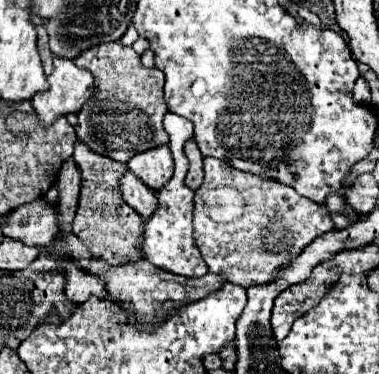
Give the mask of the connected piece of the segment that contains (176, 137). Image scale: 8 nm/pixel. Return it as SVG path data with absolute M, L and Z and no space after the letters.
M166 113L164 115L164 129L170 135L170 151L172 151L172 159L176 161L176 171L170 179L170 183L158 191L158 209L154 211L154 215L150 219L146 219L144 227L144 243L142 243L142 251L144 257L156 265L162 267L164 271L176 273L176 275L184 275L184 277L202 277L206 275L206 263L194 243L194 225L192 225L192 217L194 217L194 191L186 187L184 177L188 171L188 159L182 151L184 143L192 137L194 125L190 125L184 117L178 117L174 113Z

